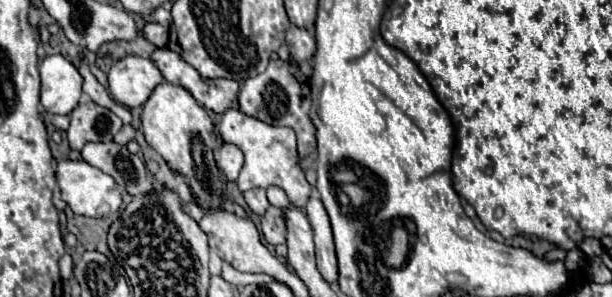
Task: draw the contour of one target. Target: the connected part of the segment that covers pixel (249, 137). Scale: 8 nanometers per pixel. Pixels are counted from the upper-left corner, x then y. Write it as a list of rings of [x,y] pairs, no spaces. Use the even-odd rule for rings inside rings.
[[[229,108],[219,124],[219,134],[223,142],[231,142],[239,146],[245,154],[245,164],[241,168],[241,174],[237,178],[237,186],[241,192],[247,192],[249,188],[267,188],[267,186],[279,186],[287,192],[289,200],[297,208],[305,208],[313,188],[305,180],[305,172],[299,166],[299,154],[297,154],[297,140],[295,132],[287,126],[271,126],[265,124],[253,116],[243,114],[241,110]]]

